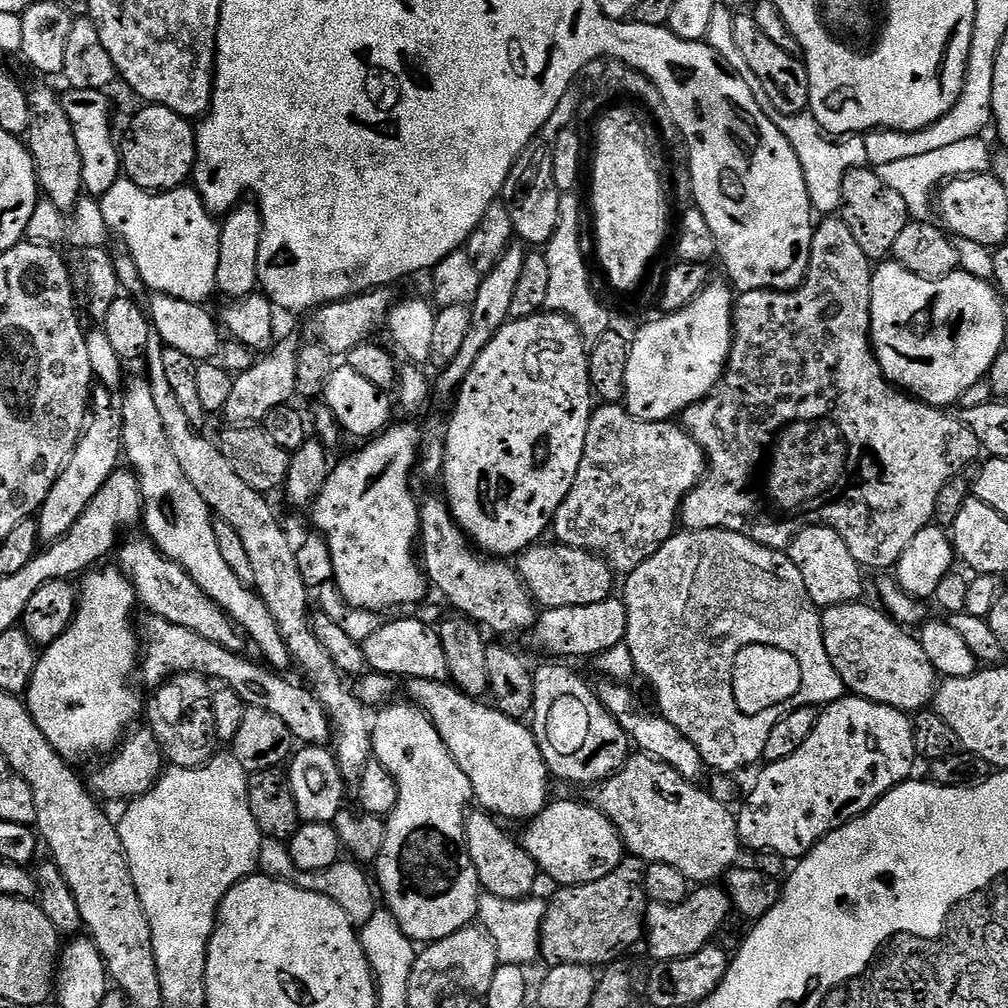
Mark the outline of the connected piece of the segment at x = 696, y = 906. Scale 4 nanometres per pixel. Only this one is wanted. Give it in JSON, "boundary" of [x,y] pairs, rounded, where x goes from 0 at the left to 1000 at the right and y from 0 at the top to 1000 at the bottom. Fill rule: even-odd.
{"boundary":[[[694,879],[677,895],[672,897],[644,896],[639,906],[639,924],[641,938],[648,953],[681,950],[685,946],[692,946],[702,937],[707,936],[714,928],[716,915],[727,908],[726,893],[721,884],[714,879]]]}

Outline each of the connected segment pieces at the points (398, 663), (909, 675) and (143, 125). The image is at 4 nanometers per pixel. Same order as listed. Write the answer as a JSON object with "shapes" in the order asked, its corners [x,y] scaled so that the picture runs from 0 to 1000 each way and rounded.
{"shapes":[[[[405,609],[402,615],[382,614],[360,637],[363,657],[368,666],[406,675],[438,675],[443,676],[442,650],[438,641],[438,633],[432,622],[413,615],[412,610]]],[[[858,597],[823,601],[813,608],[815,617],[815,633],[819,637],[819,649],[823,649],[823,657],[827,657],[827,665],[835,673],[838,684],[846,690],[854,690],[863,696],[878,698],[890,702],[893,706],[908,708],[920,703],[929,690],[931,668],[929,662],[919,653],[919,645],[915,645],[912,634],[905,631],[900,622],[890,619],[880,607],[872,602],[864,603]]],[[[149,103],[140,108],[140,111],[128,121],[123,136],[118,136],[117,139],[117,163],[122,174],[147,190],[168,190],[174,187],[184,186],[189,180],[187,179],[189,175],[191,178],[196,167],[196,140],[191,120],[188,116],[173,113],[173,109],[160,103]]]]}

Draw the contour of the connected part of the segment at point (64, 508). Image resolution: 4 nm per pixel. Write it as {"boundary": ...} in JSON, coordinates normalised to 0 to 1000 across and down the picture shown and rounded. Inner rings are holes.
{"boundary":[[[102,383],[92,384],[91,395],[87,402],[87,412],[83,418],[83,427],[79,438],[71,447],[71,453],[60,467],[60,473],[54,478],[50,490],[46,490],[44,501],[38,509],[40,534],[45,541],[62,535],[67,527],[81,514],[85,502],[105,482],[105,478],[114,470],[121,460],[123,442],[123,417],[119,413],[120,402],[113,394],[112,386]]]}

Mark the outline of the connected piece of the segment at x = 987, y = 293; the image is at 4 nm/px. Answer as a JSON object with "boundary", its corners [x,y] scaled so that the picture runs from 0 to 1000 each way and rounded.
{"boundary":[[[873,260],[868,263],[865,271],[865,343],[869,346],[869,354],[875,363],[877,372],[889,382],[890,385],[906,392],[911,397],[916,397],[918,401],[926,402],[934,407],[939,406],[939,401],[952,399],[955,392],[967,380],[977,376],[980,368],[984,366],[984,360],[990,355],[992,349],[997,348],[996,341],[996,306],[997,299],[992,297],[991,290],[981,279],[972,278],[968,274],[963,274],[961,270],[949,268],[934,278],[920,278],[911,272],[905,272],[888,260]]]}

